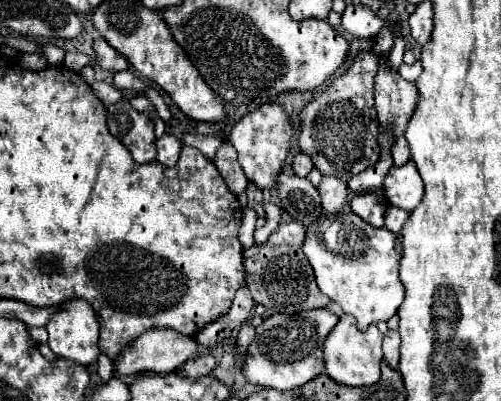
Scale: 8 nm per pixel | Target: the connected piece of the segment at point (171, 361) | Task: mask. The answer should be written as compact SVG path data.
M149 329L149 333L143 333L115 363L115 371L121 375L137 375L143 371L155 371L155 373L169 373L181 367L187 359L197 357L197 339L189 335L181 335L175 329Z

